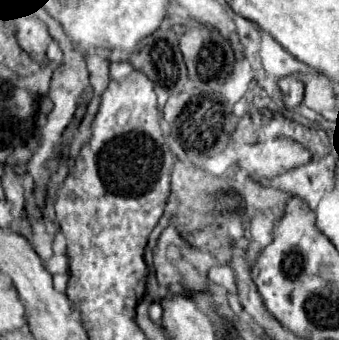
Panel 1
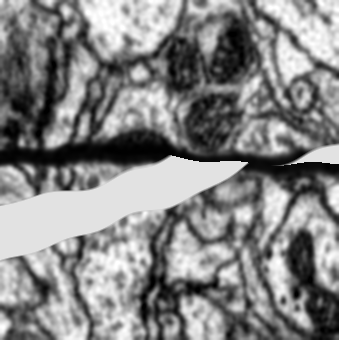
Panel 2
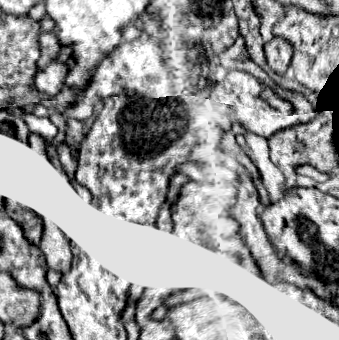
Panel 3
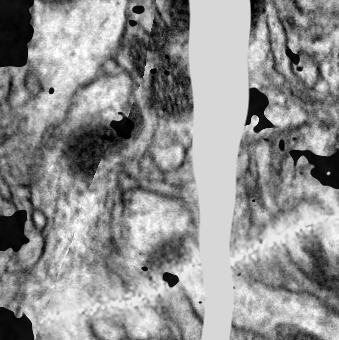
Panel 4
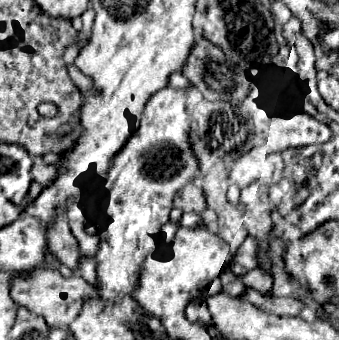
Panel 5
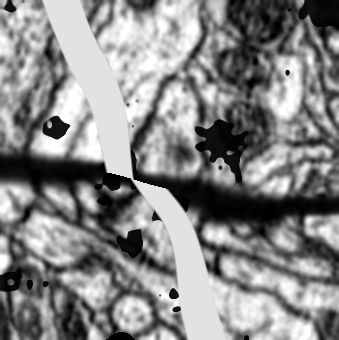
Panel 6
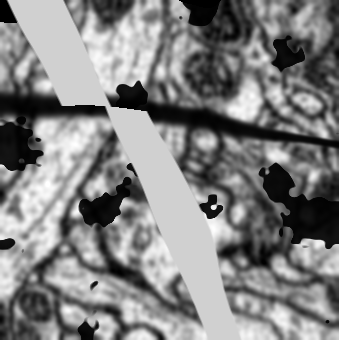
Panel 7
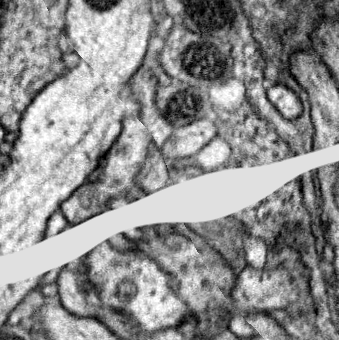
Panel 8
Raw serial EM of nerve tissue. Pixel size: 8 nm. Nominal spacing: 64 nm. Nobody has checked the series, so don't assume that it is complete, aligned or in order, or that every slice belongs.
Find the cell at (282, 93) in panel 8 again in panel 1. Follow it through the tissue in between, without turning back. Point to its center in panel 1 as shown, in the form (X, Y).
(293, 88)

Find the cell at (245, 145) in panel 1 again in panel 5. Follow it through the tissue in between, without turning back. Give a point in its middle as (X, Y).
(291, 130)

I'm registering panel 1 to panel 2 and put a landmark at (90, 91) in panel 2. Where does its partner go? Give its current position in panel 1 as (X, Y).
(77, 101)

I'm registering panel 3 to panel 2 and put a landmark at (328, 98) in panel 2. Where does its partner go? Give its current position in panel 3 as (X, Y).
(307, 54)

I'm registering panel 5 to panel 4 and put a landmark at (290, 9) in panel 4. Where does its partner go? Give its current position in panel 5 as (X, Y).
(321, 28)

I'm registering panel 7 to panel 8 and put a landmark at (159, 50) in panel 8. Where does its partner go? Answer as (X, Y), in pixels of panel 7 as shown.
(168, 60)

